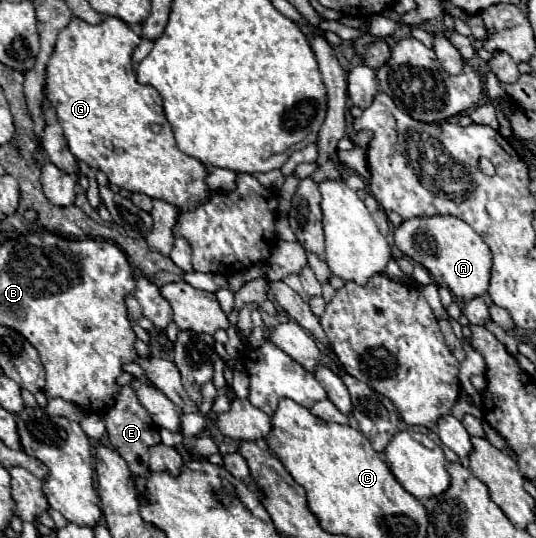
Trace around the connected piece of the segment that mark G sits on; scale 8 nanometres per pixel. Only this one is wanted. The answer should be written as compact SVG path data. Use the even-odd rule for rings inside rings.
M73 16L69 26L65 26L65 30L61 30L57 36L57 46L47 62L45 98L57 112L57 120L63 128L69 150L77 160L105 172L109 182L119 188L171 202L179 210L195 210L199 204L205 204L211 194L209 186L205 184L205 166L177 148L159 92L137 82L131 54L139 42L141 36L137 36L119 18L107 16L99 24L87 24L85 20Z

